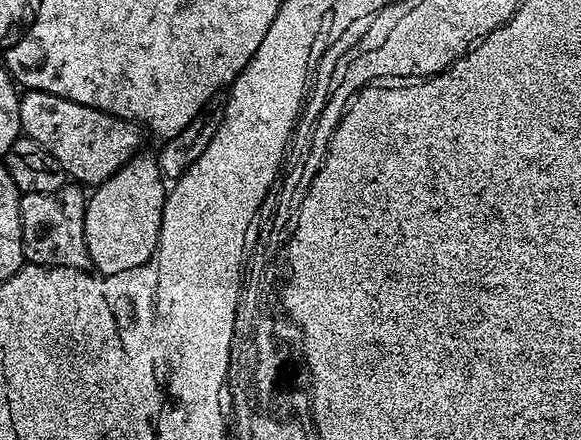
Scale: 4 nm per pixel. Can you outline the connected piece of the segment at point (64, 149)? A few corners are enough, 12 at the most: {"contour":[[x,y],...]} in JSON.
{"contour":[[35,89],[22,133],[79,186],[139,152],[139,126]]}

